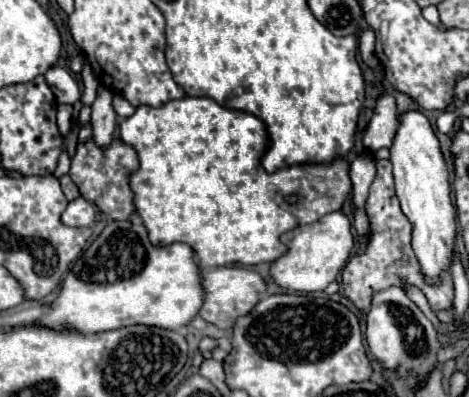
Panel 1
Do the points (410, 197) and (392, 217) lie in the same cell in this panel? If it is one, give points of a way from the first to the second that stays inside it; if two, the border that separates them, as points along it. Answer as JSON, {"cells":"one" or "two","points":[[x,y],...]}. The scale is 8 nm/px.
{"cells":"two","points":[[390,159],[393,166],[396,196],[398,197],[402,212],[410,221],[412,227],[411,245],[420,265]]}

